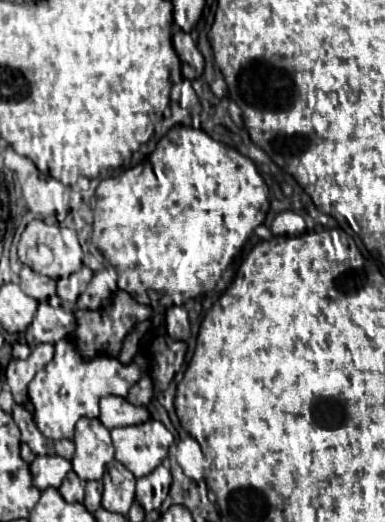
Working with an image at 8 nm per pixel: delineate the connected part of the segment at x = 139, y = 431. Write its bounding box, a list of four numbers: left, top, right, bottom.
[110,419,174,479]

